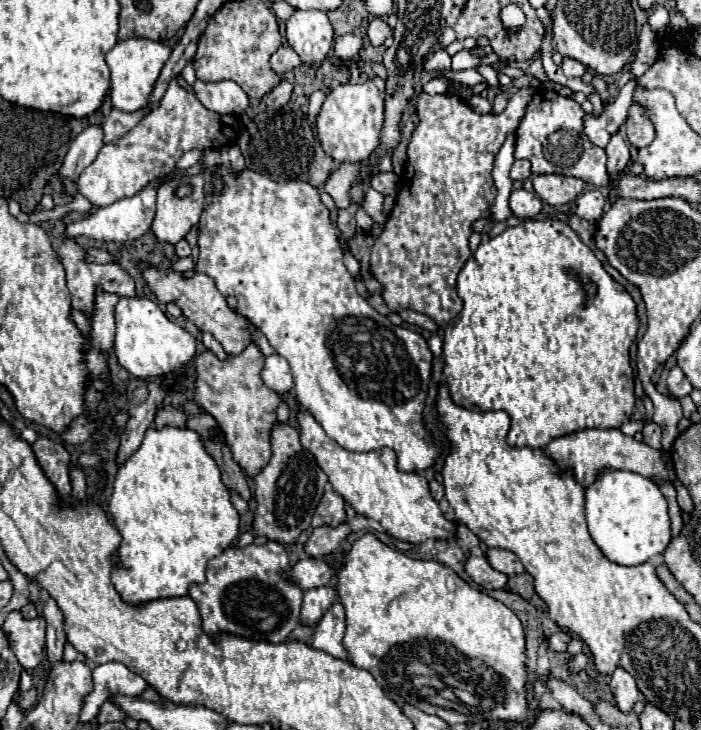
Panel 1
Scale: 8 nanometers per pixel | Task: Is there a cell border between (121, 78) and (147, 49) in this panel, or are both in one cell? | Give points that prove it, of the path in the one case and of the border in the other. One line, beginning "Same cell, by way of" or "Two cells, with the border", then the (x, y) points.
Same cell, by way of (121, 72), (142, 61)

